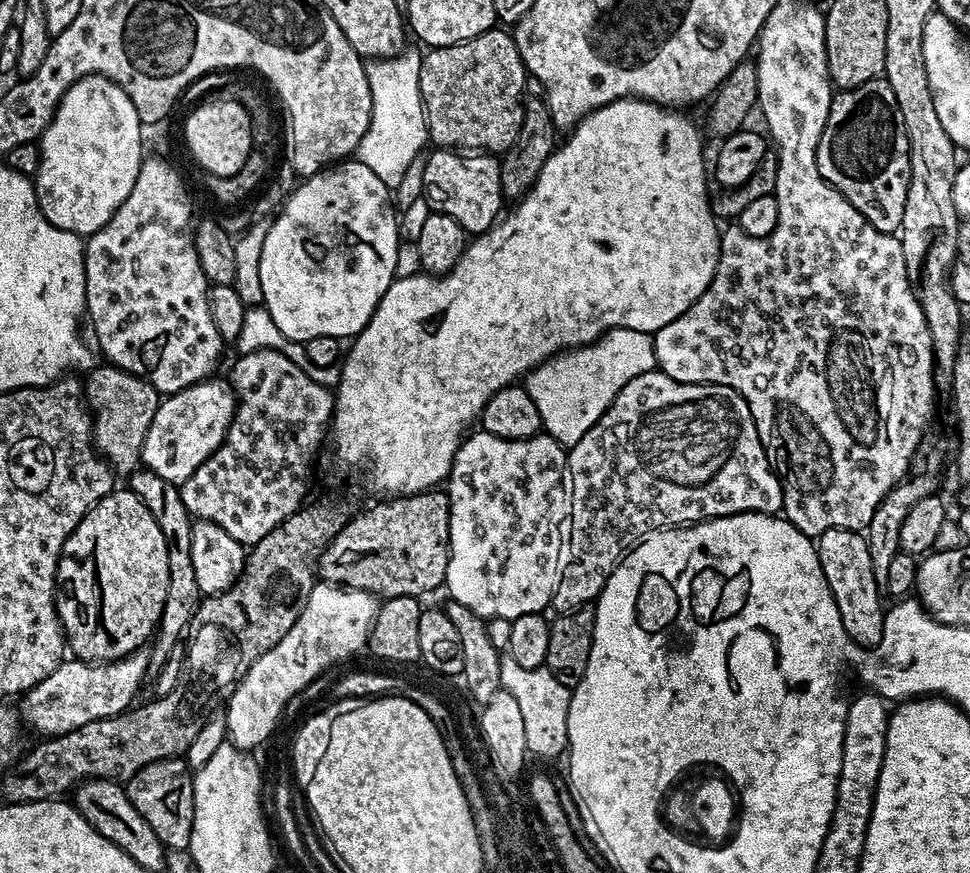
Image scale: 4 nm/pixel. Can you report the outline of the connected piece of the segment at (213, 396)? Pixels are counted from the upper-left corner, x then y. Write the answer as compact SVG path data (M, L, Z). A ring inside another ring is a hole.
M216 379L203 380L186 390L165 395L161 399L158 410L154 414L154 422L150 422L150 430L146 430L146 442L142 442L140 454L141 465L158 474L158 478L166 478L166 482L177 486L184 484L186 478L190 478L190 474L194 474L194 470L198 470L202 462L210 459L214 450L218 450L218 446L223 442L232 416L236 413L236 394L227 379Z

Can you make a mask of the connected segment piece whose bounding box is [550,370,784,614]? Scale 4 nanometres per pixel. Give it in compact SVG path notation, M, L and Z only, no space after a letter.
M653 370L638 374L638 378L630 378L630 382L626 382L626 386L622 386L622 390L618 394L618 398L614 398L614 402L606 410L606 414L602 414L602 418L598 418L598 422L594 426L590 426L590 430L586 430L586 434L582 434L582 442L578 442L573 448L567 449L568 466L566 469L566 487L570 493L570 515L566 521L566 539L563 541L560 549L560 557L558 558L559 573L556 578L556 593L552 596L550 605L553 613L572 612L576 608L580 608L584 604L592 604L596 597L600 595L600 591L606 586L606 582L610 578L610 574L616 569L616 565L620 563L620 559L624 557L624 553L637 543L641 538L654 532L658 528L670 528L673 526L683 526L685 524L699 524L701 520L713 520L715 516L733 516L739 512L767 512L776 514L784 507L784 488L780 485L780 478L776 475L772 463L768 461L766 450L762 446L762 442L758 438L758 430L754 426L754 418L750 414L750 406L746 406L746 402L732 388L726 386L718 386L717 384L683 384L682 382L674 382L674 378L670 378L666 373Z

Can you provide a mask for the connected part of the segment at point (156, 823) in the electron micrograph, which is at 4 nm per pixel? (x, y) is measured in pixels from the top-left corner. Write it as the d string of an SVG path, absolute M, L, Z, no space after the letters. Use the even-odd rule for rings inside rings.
M173 758L152 762L126 781L126 791L134 810L138 810L138 814L150 822L150 827L154 834L158 834L165 849L187 848L190 842L190 834L194 830L193 775L187 759Z

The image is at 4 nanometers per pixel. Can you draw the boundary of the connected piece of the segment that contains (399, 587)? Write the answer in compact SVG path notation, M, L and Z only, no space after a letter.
M429 490L419 492L413 496L398 496L389 499L388 504L376 504L373 508L368 508L365 512L357 511L352 519L345 523L344 528L336 537L324 547L324 552L320 555L318 565L318 576L323 583L338 584L341 588L353 588L363 592L371 592L377 598L387 598L390 596L414 596L424 598L427 592L432 592L437 587L443 585L446 578L446 566L448 565L448 539L450 538L450 506L448 505L448 493L444 490Z

